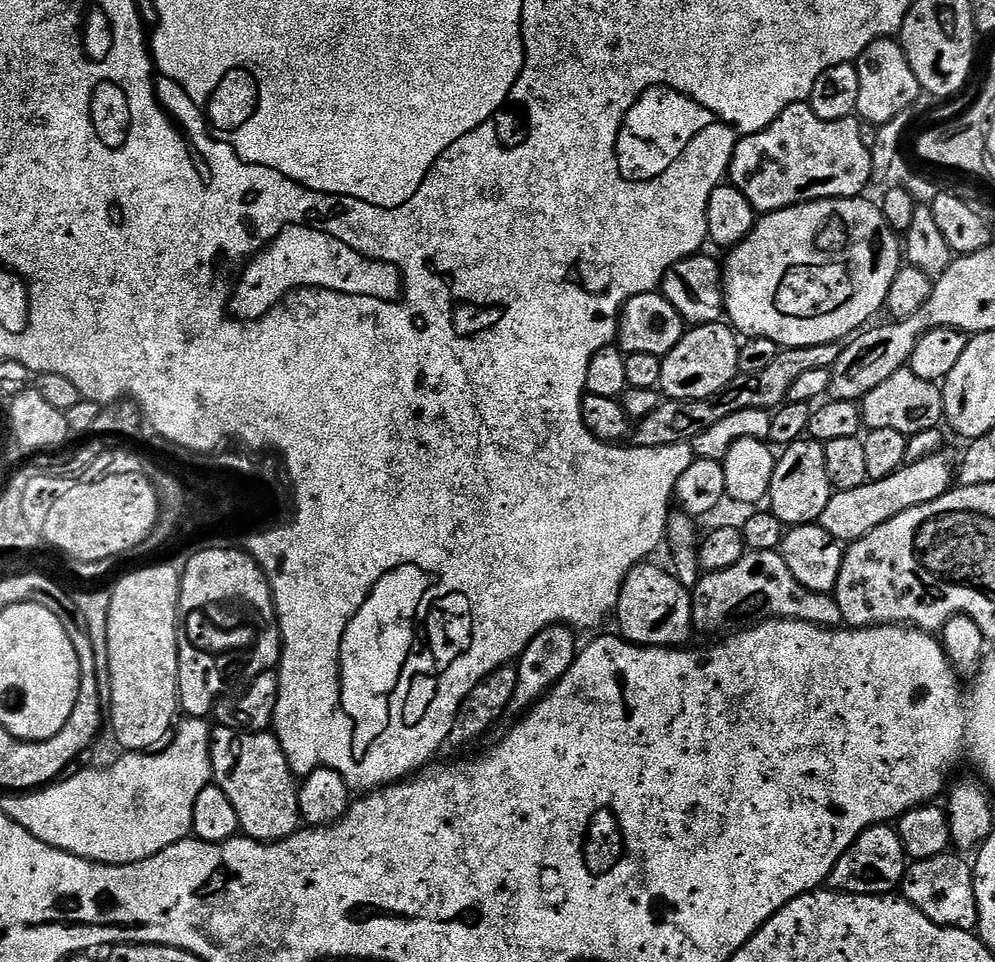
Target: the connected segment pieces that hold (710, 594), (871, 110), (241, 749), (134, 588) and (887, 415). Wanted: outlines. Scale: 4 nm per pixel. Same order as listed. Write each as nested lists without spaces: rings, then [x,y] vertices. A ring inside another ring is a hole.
[[[745,551],[744,557],[738,562],[734,562],[734,566],[717,572],[704,572],[696,587],[691,589],[691,594],[693,625],[699,631],[701,628],[704,632],[724,632],[720,634],[728,634],[733,630],[743,629],[745,626],[759,624],[761,620],[783,620],[785,618],[810,622],[820,628],[833,630],[844,624],[842,610],[838,610],[835,595],[806,590],[806,586],[802,586],[802,582],[798,582],[798,578],[794,578],[794,574],[790,574],[790,566],[786,566],[786,562],[780,556],[779,551]]]
[[[899,39],[879,40],[866,46],[854,63],[858,70],[858,106],[855,115],[865,124],[879,126],[890,122],[902,110],[906,110],[922,91],[918,78],[914,78],[914,70],[910,70],[910,62],[906,62]]]
[[[231,726],[213,727],[210,751],[215,787],[230,798],[243,835],[252,840],[275,842],[298,831],[302,824],[298,780],[292,775],[286,754],[271,731],[246,732]]]
[[[172,564],[140,568],[111,589],[109,608],[110,727],[124,750],[143,752],[169,739],[178,716],[180,573]]]
[[[905,366],[900,368],[886,382],[874,386],[859,401],[860,418],[868,430],[898,430],[898,434],[912,437],[922,431],[937,427],[944,420],[944,394],[939,383],[923,380]]]

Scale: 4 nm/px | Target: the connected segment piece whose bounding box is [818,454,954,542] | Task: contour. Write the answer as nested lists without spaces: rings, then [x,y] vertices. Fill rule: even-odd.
[[[944,454],[930,455],[920,461],[905,463],[904,467],[899,468],[894,474],[858,486],[858,490],[833,491],[818,523],[841,542],[861,540],[870,530],[882,526],[882,522],[902,514],[902,510],[934,502],[934,498],[949,492],[953,484],[954,464],[951,464]]]

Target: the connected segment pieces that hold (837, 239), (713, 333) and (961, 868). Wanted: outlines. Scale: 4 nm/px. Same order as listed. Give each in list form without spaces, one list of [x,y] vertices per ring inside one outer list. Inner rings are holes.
[[[861,198],[811,200],[761,215],[750,235],[727,256],[728,261],[722,264],[722,283],[724,310],[731,327],[741,337],[761,336],[781,349],[809,348],[835,344],[859,333],[867,320],[884,308],[890,285],[902,266],[902,244],[877,205]]]
[[[727,323],[689,327],[678,346],[662,357],[659,391],[669,400],[710,398],[710,394],[718,394],[718,390],[730,386],[732,379],[740,372],[740,345],[737,333]]]
[[[945,854],[914,860],[904,871],[904,880],[900,883],[899,891],[905,900],[910,901],[930,922],[947,928],[957,928],[963,932],[972,932],[976,927],[978,906],[974,898],[974,882],[972,881],[972,864],[960,856]]]

